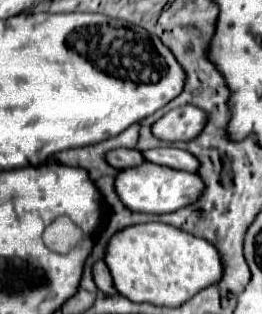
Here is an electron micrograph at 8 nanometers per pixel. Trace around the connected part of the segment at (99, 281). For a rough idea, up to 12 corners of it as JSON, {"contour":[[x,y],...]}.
{"contour":[[104,261],[92,265],[92,277],[100,291],[116,293]]}

